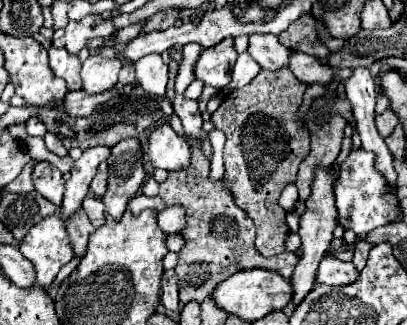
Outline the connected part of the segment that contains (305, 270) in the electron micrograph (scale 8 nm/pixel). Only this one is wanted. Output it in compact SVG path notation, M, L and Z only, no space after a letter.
M320 167L316 169L316 177L314 177L314 183L312 183L312 193L306 201L306 211L302 213L302 219L300 219L300 239L302 239L302 255L300 255L300 263L298 267L294 269L294 277L292 277L292 287L294 287L294 299L292 299L292 305L298 305L306 293L314 287L314 281L316 281L316 269L318 269L318 263L320 259L324 257L324 253L328 251L330 247L330 241L332 241L332 231L336 227L336 205L334 205L334 181L336 181L336 171L334 167Z

